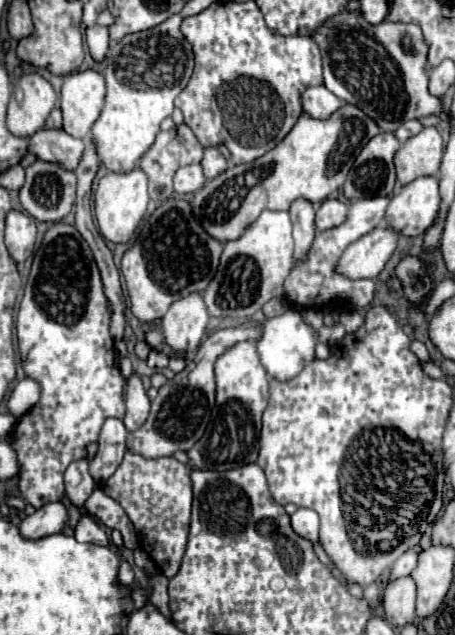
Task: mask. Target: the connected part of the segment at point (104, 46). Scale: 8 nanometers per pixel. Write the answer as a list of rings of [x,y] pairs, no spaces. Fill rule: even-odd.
[[[100,25],[86,27],[84,35],[86,35],[86,41],[88,41],[88,47],[90,47],[92,57],[94,57],[94,59],[106,57],[106,51],[108,51],[108,45],[110,45],[108,27],[100,27]]]

